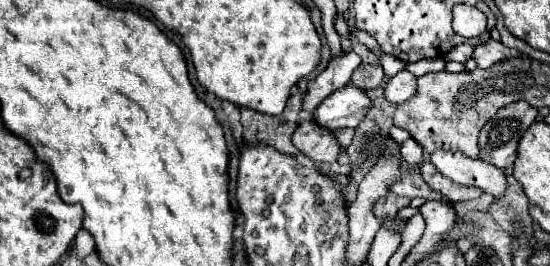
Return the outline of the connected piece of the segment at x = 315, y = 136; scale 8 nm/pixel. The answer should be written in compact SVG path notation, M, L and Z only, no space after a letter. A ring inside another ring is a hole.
M311 119L295 129L293 145L315 163L333 163L339 157L339 143L333 133L315 125Z

